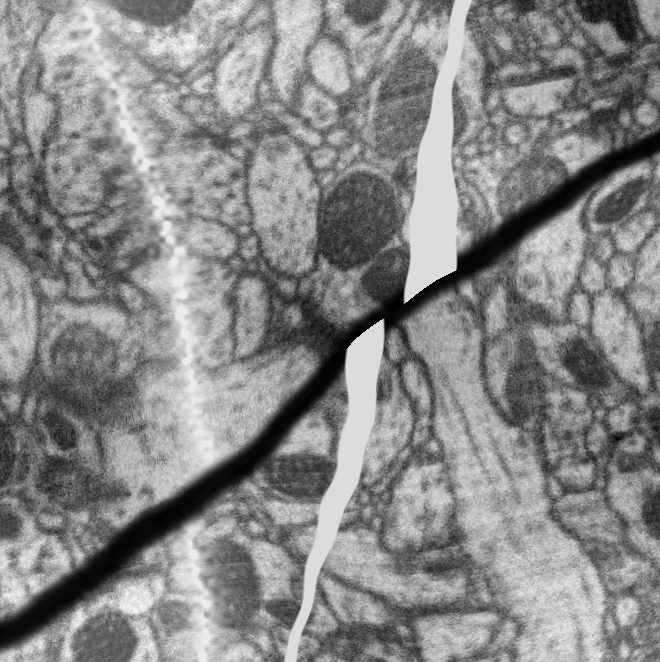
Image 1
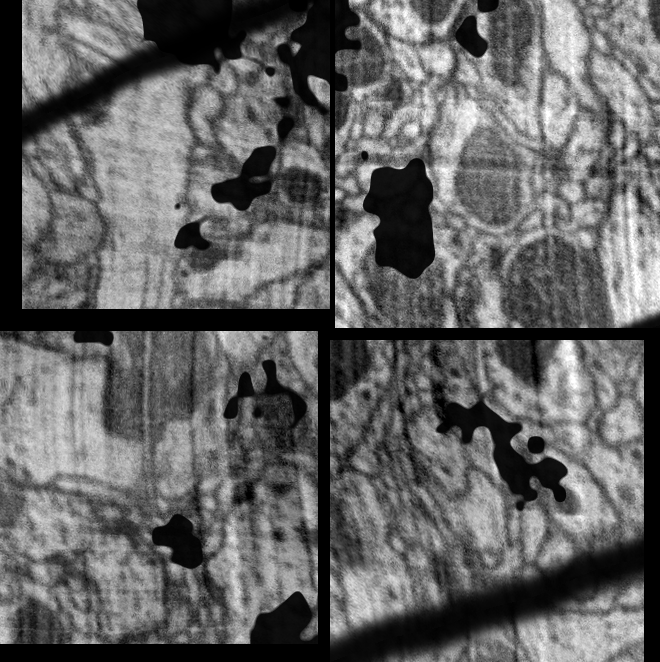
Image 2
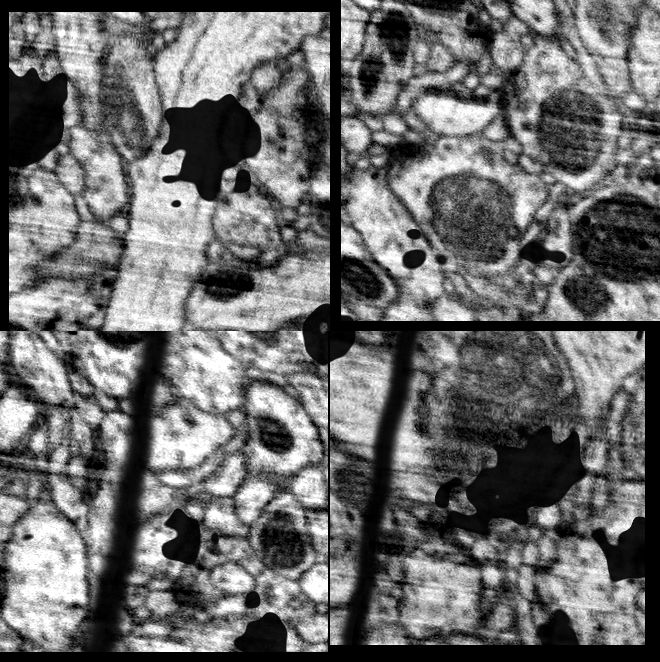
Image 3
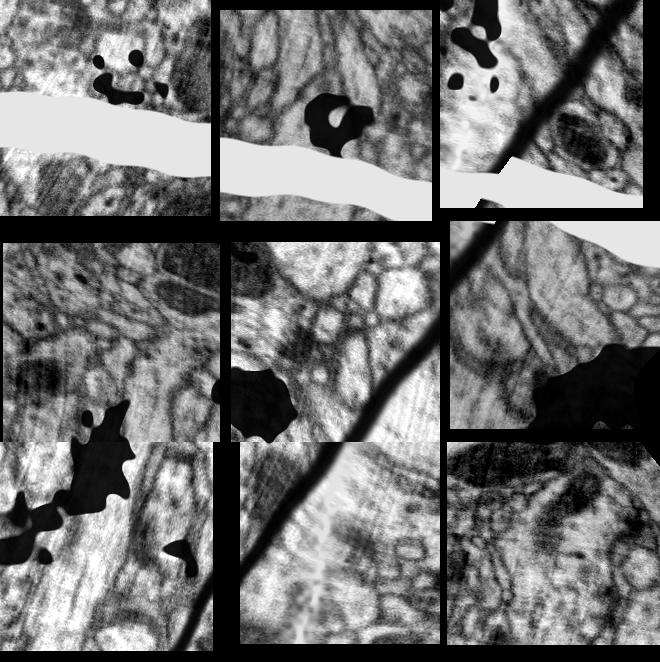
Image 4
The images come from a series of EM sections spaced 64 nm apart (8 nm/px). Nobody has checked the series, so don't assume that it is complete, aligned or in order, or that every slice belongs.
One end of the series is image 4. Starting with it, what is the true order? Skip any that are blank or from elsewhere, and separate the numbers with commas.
4, 1, 2, 3

